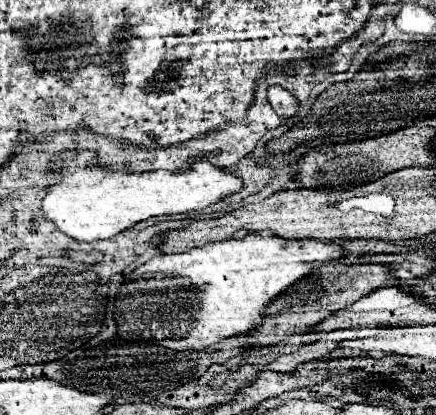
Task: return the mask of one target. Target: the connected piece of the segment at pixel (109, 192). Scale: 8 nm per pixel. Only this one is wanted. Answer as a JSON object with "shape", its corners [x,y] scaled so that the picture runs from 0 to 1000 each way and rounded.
{"shape":[[[170,357],[170,361],[147,361],[147,366],[138,366],[138,371],[128,371],[119,386],[115,386],[115,414],[110,414],[110,429],[142,429],[142,453],[147,453],[147,463],[151,463],[151,472],[138,472],[138,463],[124,463],[119,458],[119,467],[133,467],[128,477],[124,477],[124,496],[128,496],[128,525],[124,525],[124,540],[133,545],[133,554],[138,559],[147,559],[147,564],[156,564],[156,569],[165,569],[170,578],[179,578],[179,583],[216,583],[216,578],[234,578],[234,573],[257,573],[257,569],[266,569],[271,559],[280,559],[280,554],[289,554],[289,549],[298,549],[298,545],[307,545],[312,535],[321,535],[321,530],[339,530],[339,525],[349,525],[349,520],[376,520],[376,516],[422,516],[422,511],[450,511],[450,506],[463,506],[463,501],[472,501],[477,492],[486,492],[486,487],[495,487],[495,482],[505,482],[509,472],[523,472],[523,467],[537,467],[537,463],[546,463],[550,453],[555,453],[555,434],[550,429],[541,429],[537,419],[523,419],[523,414],[514,414],[514,410],[505,410],[505,405],[495,405],[495,400],[486,400],[482,390],[445,390],[445,400],[436,400],[436,405],[422,405],[417,414],[385,414],[385,410],[353,410],[353,414],[330,414],[330,419],[307,419],[303,410],[261,410],[261,405],[239,405],[239,400],[229,400],[229,395],[220,395],[220,376],[216,376],[216,366],[211,361],[179,361],[179,357]]]}

